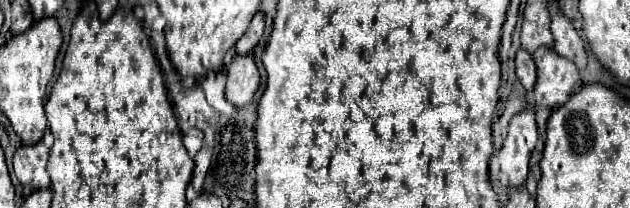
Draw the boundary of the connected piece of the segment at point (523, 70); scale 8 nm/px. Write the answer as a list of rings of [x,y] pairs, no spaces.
[[[520,48],[520,50],[516,52],[514,66],[516,66],[516,76],[518,76],[518,80],[522,82],[524,90],[530,94],[532,88],[534,88],[534,82],[536,82],[536,66],[534,66],[532,54],[526,52],[524,48]]]

